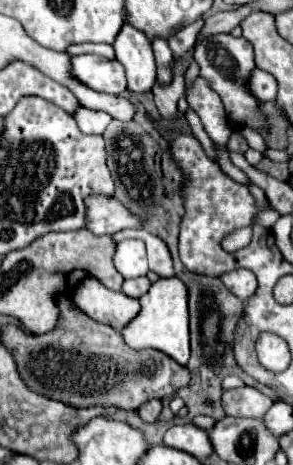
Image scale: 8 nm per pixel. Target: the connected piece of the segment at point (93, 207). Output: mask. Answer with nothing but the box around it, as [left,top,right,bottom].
[86,195,142,235]

